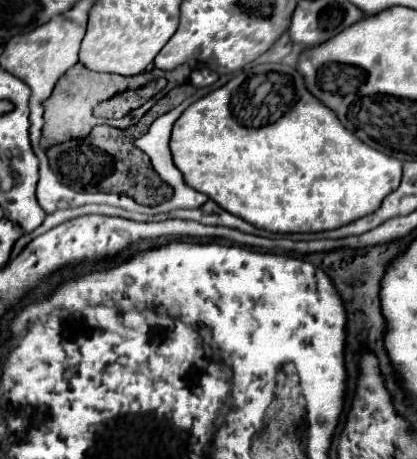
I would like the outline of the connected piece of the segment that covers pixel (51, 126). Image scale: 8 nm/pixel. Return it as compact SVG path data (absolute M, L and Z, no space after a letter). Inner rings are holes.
M77 62L73 68L69 68L59 78L59 82L53 88L51 98L45 102L45 126L43 126L41 146L49 148L49 146L55 146L55 144L63 144L63 142L67 142L71 138L87 136L93 130L93 126L103 124L103 120L93 116L93 108L99 102L103 102L103 100L107 100L107 98L111 98L111 96L115 96L119 92L125 92L129 88L141 88L141 86L149 84L151 80L157 80L157 78L166 76L166 73L172 79L171 82L167 82L166 87L172 90L175 86L183 84L189 78L189 66L184 64L168 72L154 68L152 71L145 71L143 74L139 74L139 76L129 76L127 78L127 76L117 76L117 74L91 72L81 62Z

